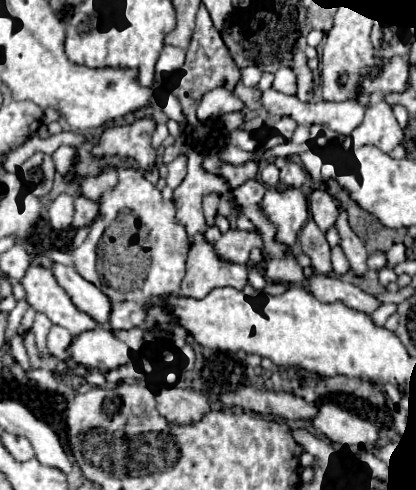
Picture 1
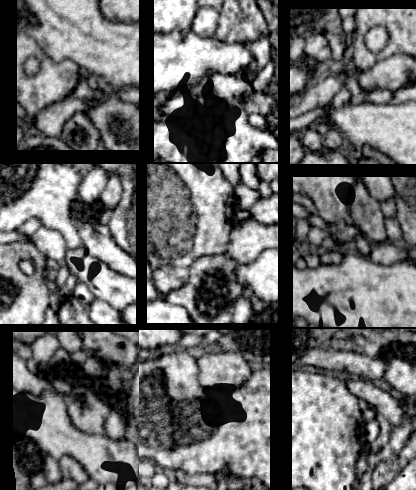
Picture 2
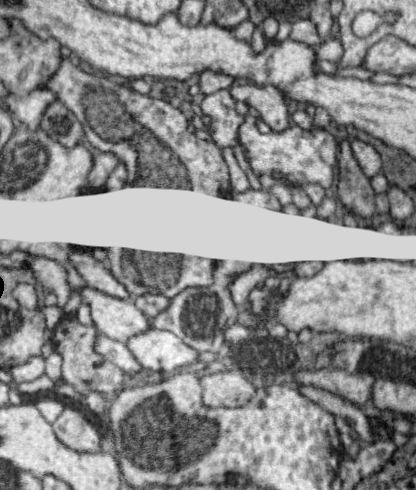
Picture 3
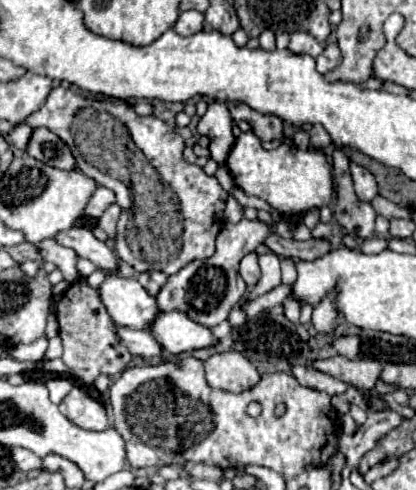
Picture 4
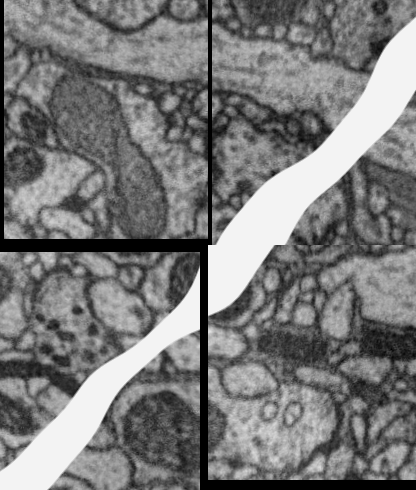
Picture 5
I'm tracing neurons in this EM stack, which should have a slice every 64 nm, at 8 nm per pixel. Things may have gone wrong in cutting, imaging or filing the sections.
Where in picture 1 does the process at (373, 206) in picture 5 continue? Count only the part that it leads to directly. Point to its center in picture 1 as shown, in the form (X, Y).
(324, 208)

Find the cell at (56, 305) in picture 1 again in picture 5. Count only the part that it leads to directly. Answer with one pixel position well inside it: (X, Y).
(124, 312)

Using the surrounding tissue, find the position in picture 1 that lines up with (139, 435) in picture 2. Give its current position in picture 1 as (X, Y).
(92, 463)

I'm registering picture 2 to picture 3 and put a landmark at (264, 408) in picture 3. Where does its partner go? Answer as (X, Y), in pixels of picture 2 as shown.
(260, 394)

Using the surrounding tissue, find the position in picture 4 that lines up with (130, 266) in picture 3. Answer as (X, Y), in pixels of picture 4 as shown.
(134, 242)

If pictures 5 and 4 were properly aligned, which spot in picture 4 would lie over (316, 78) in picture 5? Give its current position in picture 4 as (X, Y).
(324, 90)

